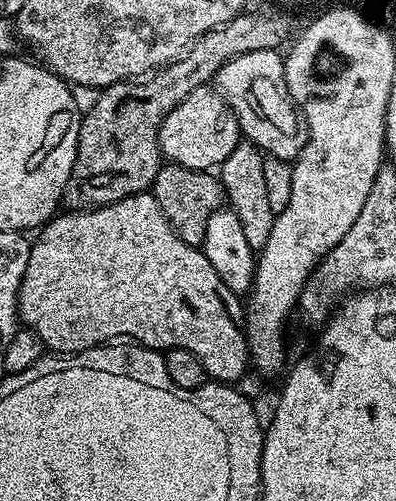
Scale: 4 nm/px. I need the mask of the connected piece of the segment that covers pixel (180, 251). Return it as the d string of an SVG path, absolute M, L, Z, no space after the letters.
M127 193L126 197L117 198L107 206L59 213L37 231L38 239L30 242L28 268L24 268L24 280L20 284L18 293L18 317L21 325L25 329L36 332L36 336L40 336L43 347L55 355L79 354L81 350L90 350L94 346L110 344L115 340L133 340L135 343L159 352L172 348L188 348L188 352L200 356L200 364L204 364L207 375L213 381L219 384L238 384L246 374L246 366L248 370L250 348L246 344L246 331L239 311L237 314L236 311L226 307L226 302L235 301L235 294L220 280L220 276L216 276L216 268L208 264L199 247L189 246L184 244L184 240L180 240L178 233L168 224L164 212L160 212L160 204L156 204L153 193L142 193L146 194Z

